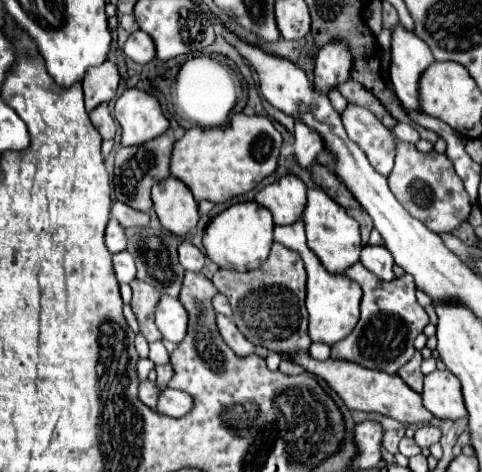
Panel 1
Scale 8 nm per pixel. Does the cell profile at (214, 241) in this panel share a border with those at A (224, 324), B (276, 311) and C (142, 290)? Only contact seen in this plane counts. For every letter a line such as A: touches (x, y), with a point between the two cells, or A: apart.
A: apart
B: touches (249, 270)
C: apart

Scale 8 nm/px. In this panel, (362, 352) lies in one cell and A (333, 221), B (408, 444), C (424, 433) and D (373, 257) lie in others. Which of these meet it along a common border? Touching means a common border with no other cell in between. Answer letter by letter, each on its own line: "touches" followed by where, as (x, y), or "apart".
A: touches (351, 266)
B: apart
C: apart
D: touches (374, 273)

